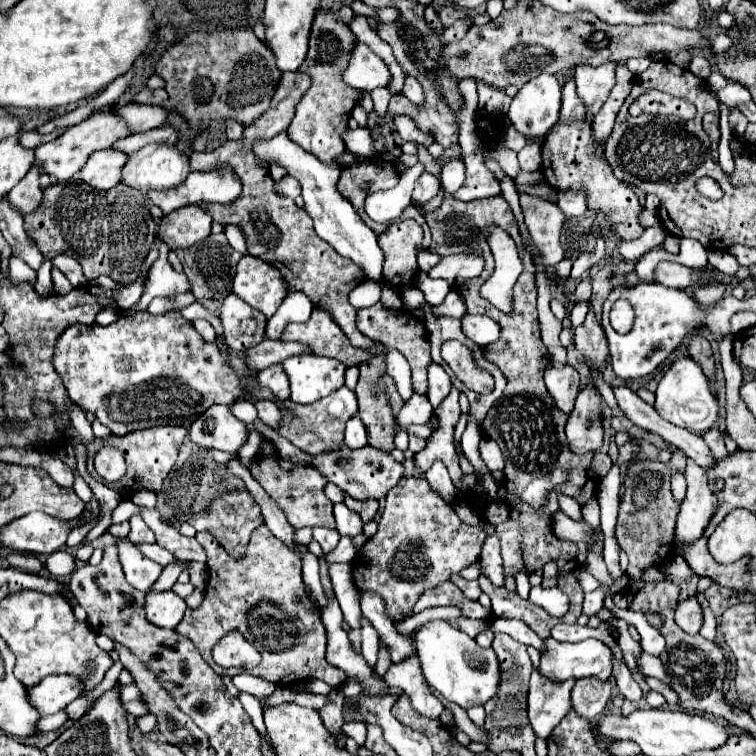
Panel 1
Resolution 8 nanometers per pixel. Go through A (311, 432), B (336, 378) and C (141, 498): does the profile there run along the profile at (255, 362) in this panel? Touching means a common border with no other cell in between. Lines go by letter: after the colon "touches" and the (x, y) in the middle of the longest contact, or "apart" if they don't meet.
A: apart
B: touches (297, 355)
C: apart

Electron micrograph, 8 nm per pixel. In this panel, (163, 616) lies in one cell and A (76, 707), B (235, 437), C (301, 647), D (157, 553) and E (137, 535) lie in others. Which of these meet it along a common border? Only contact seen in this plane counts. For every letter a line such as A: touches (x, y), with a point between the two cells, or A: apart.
A: apart
B: apart
C: touches (181, 619)
D: apart
E: apart

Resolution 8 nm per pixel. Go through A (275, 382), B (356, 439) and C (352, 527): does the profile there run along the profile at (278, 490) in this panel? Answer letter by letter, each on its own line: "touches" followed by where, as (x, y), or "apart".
A: apart
B: apart
C: touches (333, 516)

